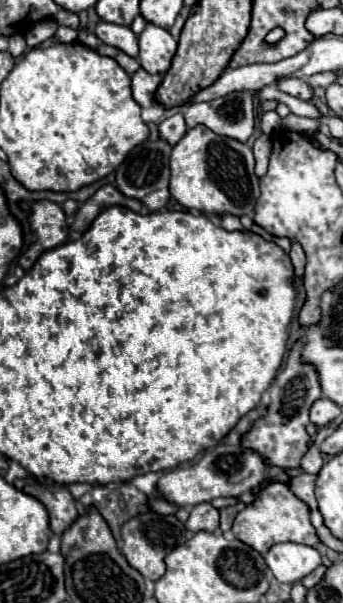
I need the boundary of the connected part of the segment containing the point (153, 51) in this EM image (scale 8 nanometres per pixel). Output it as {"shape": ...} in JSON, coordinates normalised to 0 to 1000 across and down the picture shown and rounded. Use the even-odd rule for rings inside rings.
{"shape":[[[426,40],[420,53],[402,60],[408,90],[402,103],[431,123],[478,123],[496,113],[496,103],[513,90],[513,66],[496,60],[490,50]]]}

